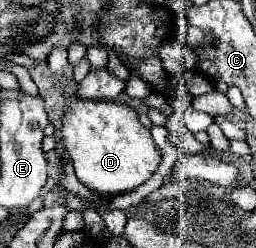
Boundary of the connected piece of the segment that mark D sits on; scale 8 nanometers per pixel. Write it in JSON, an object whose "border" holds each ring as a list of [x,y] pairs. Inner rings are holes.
{"border":[[[74,93],[68,95],[60,133],[64,149],[74,161],[80,183],[102,195],[134,191],[154,175],[162,161],[160,149],[156,147],[150,129],[140,123],[136,109],[120,101],[96,101],[82,99]]]}

